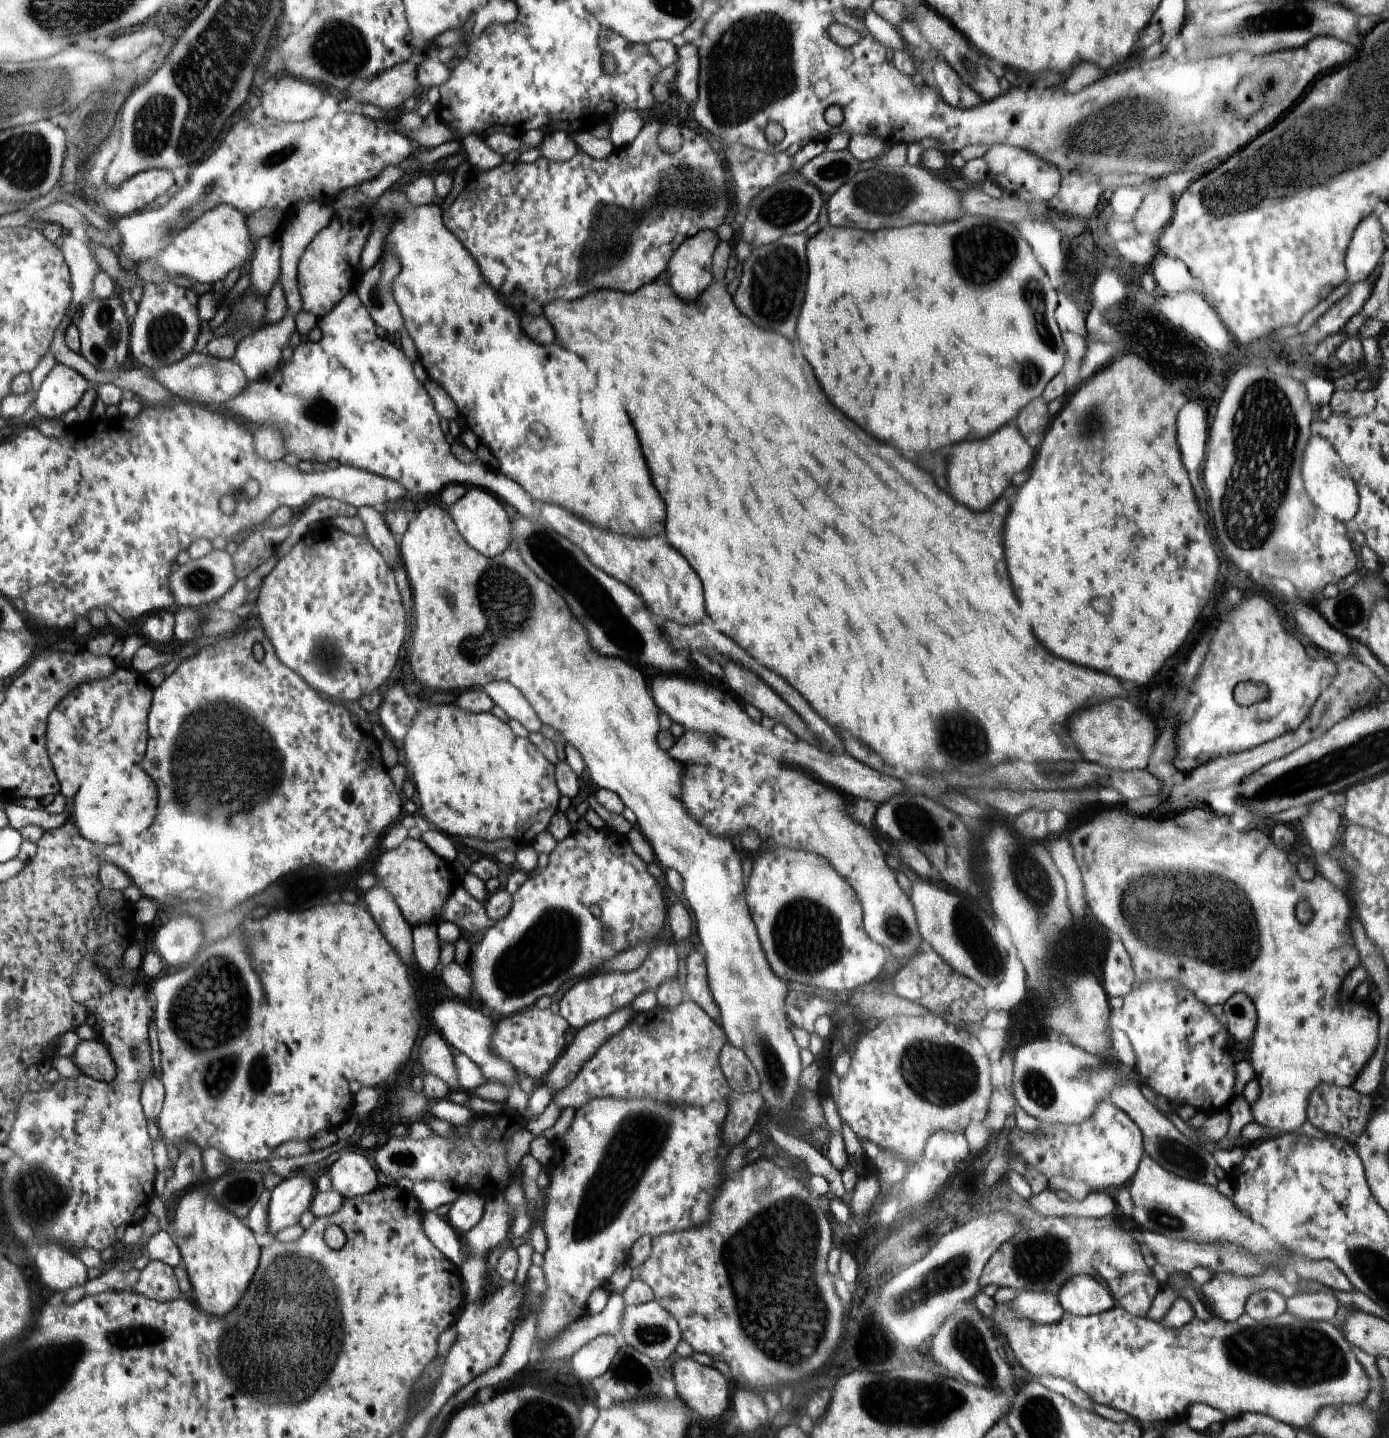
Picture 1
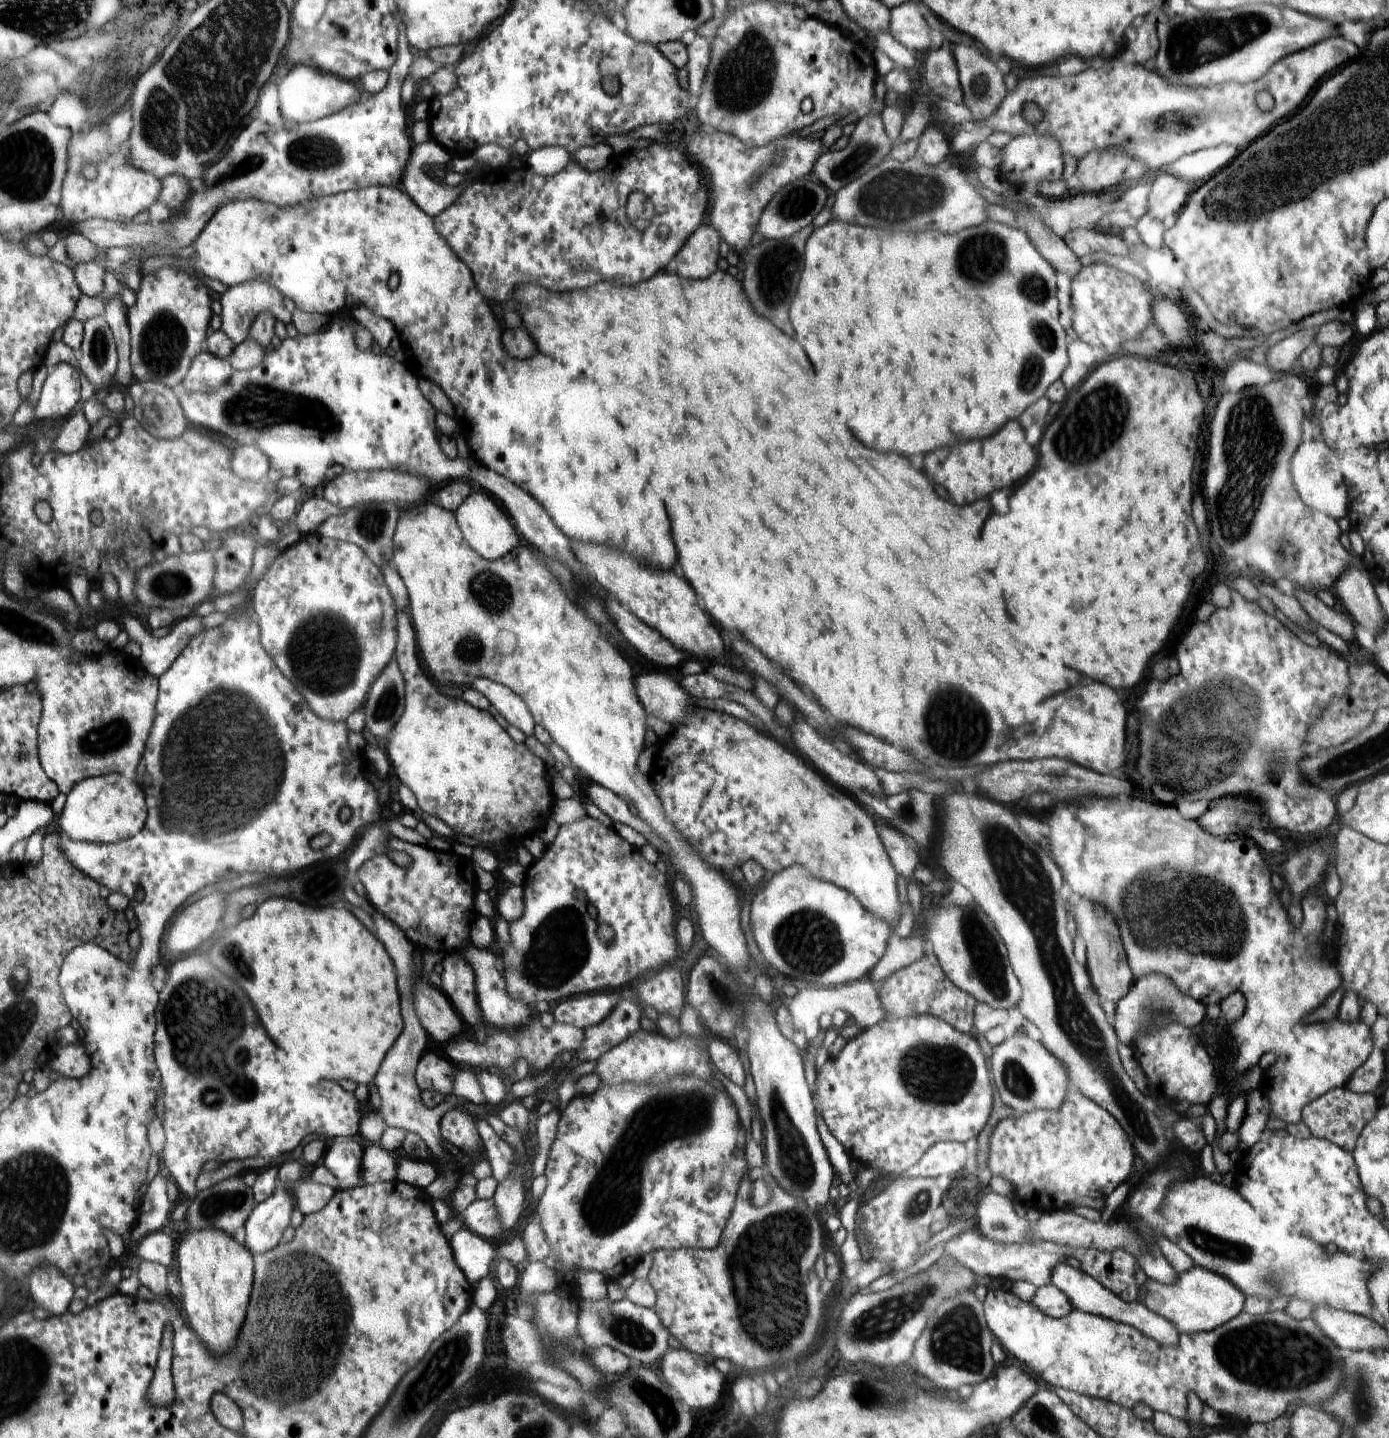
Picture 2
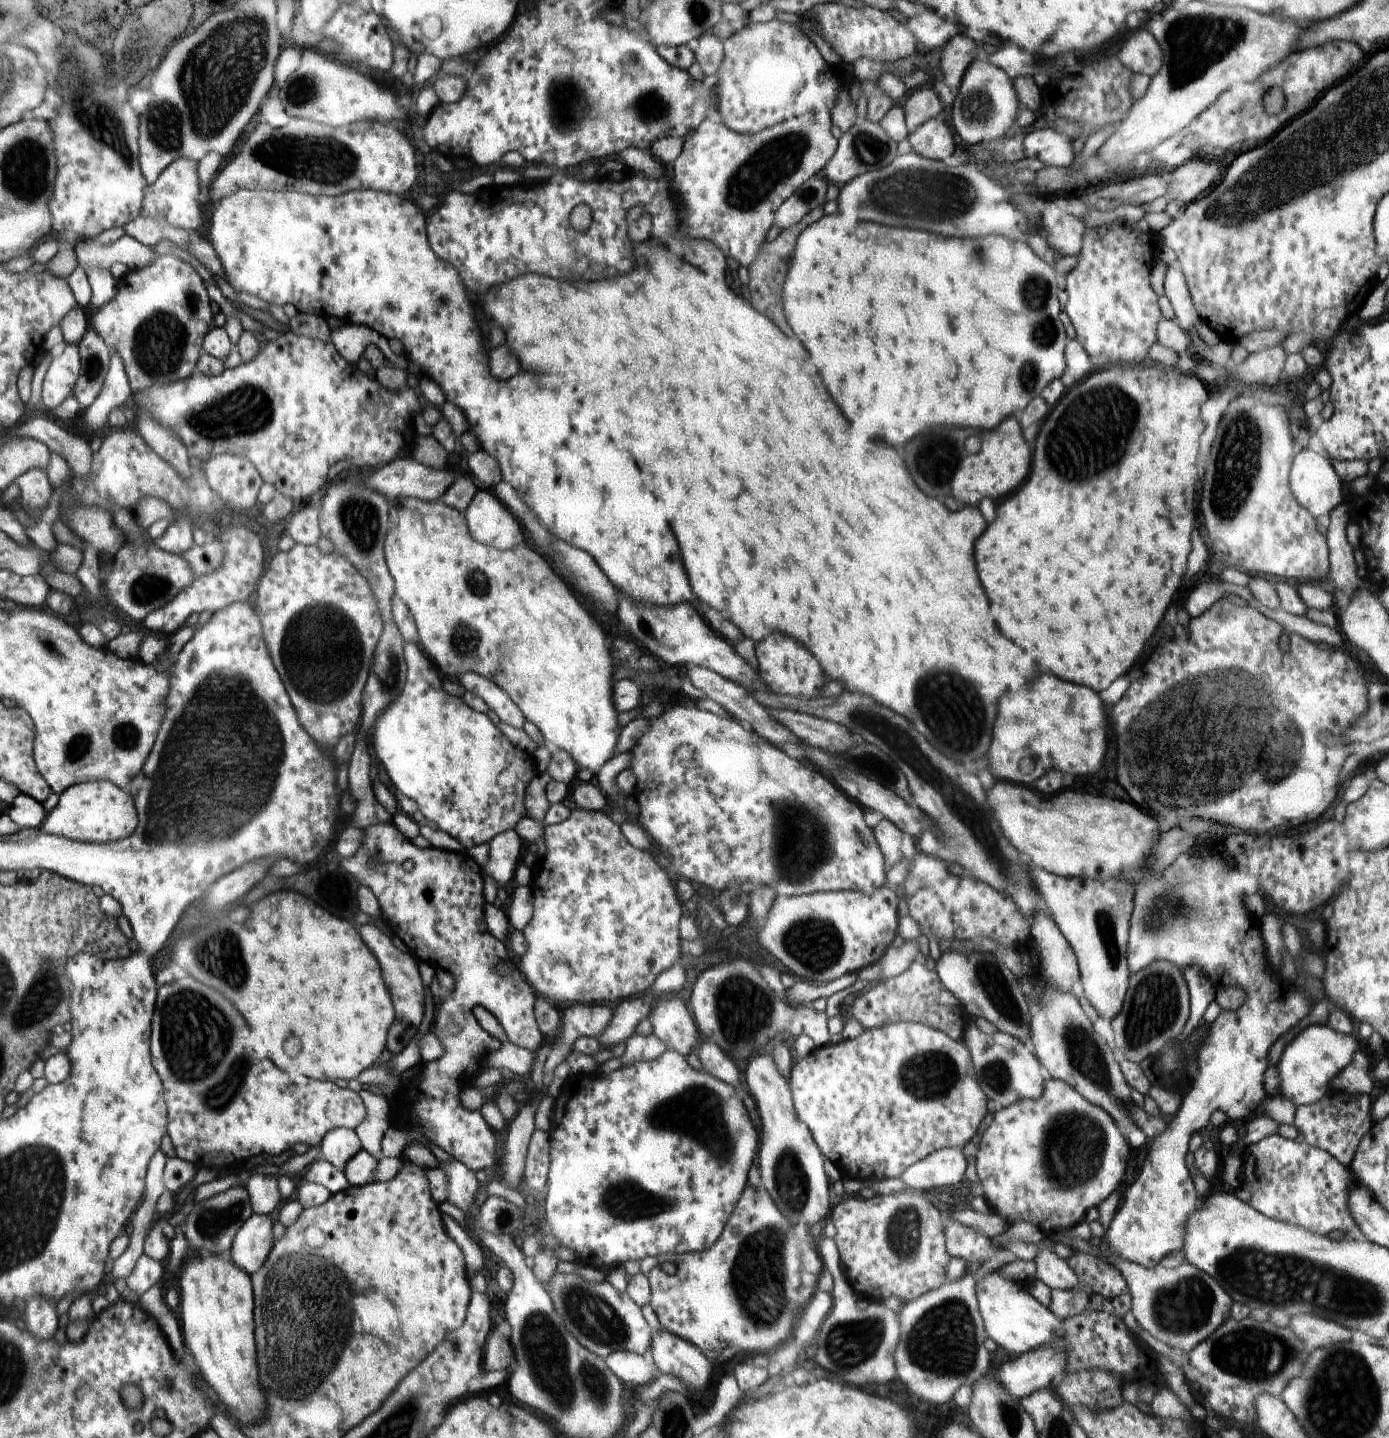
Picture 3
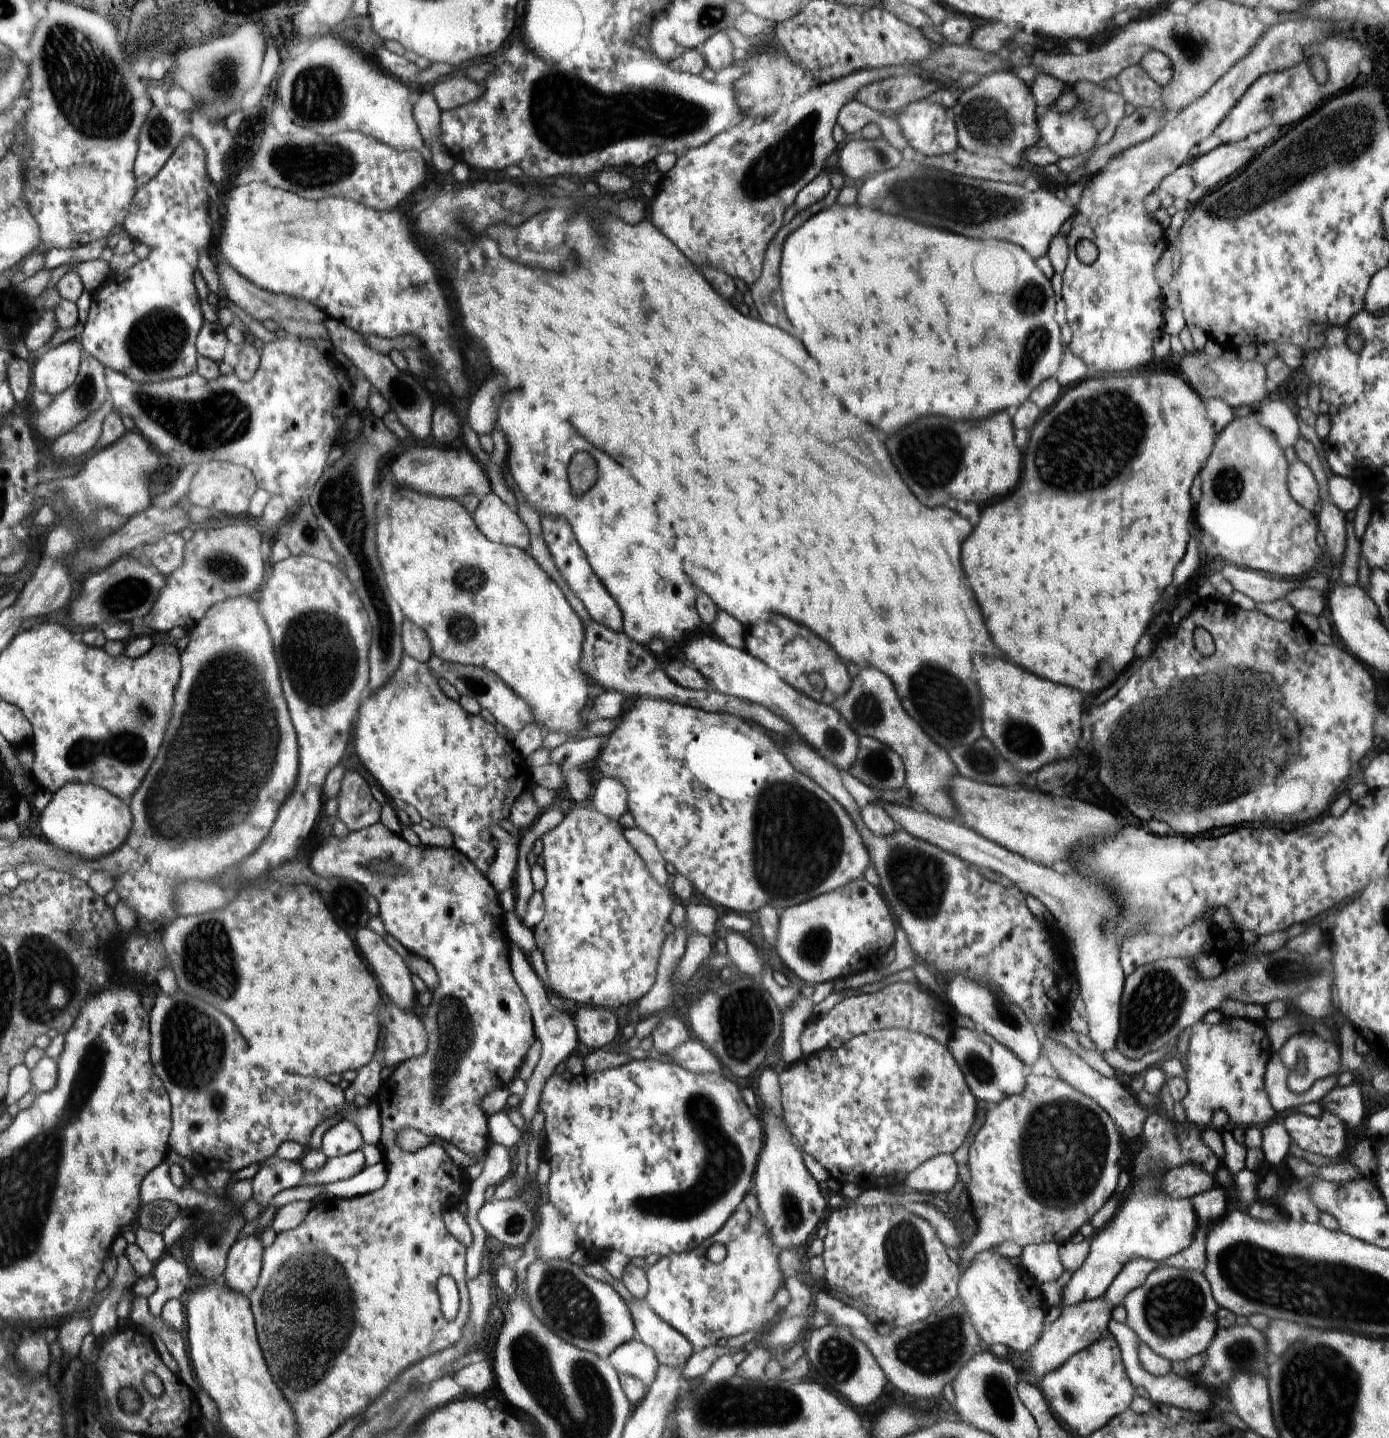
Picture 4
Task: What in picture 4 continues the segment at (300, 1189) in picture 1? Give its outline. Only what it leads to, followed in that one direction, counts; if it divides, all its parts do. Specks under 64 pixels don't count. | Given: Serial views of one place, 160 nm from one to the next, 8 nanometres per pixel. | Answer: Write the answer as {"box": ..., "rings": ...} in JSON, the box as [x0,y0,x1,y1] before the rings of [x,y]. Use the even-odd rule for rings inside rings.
{"box":[222,1236,263,1297],"rings":[[[258,1236],[237,1240],[228,1251],[225,1272],[222,1274],[227,1286],[248,1297],[259,1282],[263,1254]]]}

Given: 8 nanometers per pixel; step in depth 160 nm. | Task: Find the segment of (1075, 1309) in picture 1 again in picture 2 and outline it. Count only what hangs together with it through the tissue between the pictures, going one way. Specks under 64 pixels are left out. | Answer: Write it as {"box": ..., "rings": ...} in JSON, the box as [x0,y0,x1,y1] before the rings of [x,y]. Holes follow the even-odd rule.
{"box":[1051,1263,1179,1347],"rings":[[[1056,1263],[1056,1266],[1053,1266],[1051,1270],[1051,1284],[1060,1290],[1063,1299],[1070,1301],[1074,1309],[1138,1328],[1140,1333],[1164,1346],[1175,1347],[1179,1343],[1179,1334],[1172,1323],[1160,1315],[1152,1313],[1144,1306],[1144,1303],[1123,1301],[1105,1286],[1102,1286],[1092,1275],[1080,1269],[1064,1263]]]}

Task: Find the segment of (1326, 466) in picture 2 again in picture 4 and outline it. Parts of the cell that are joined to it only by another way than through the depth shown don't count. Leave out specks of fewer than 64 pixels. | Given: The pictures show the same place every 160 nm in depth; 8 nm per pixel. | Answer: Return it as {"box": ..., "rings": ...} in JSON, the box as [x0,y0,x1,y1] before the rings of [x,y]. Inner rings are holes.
{"box":[1287,459,1319,512],"rings":[[[1300,459],[1292,462],[1288,469],[1287,489],[1291,497],[1310,512],[1319,501],[1319,488],[1313,472]]]}

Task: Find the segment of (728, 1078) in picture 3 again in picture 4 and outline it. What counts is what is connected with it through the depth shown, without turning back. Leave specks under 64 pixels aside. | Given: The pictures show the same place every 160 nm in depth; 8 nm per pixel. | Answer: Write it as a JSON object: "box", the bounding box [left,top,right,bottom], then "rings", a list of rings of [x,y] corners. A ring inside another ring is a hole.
{"box":[671,1039,720,1073],"rings":[[[688,1039],[684,1044],[671,1050],[672,1063],[692,1073],[718,1073],[720,1064],[714,1053],[702,1042]]]}

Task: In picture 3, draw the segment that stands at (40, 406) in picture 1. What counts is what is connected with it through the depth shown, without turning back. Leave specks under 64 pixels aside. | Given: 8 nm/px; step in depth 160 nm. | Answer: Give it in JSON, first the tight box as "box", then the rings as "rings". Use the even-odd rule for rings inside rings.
{"box":[42,344,82,411],"rings":[[[67,344],[60,356],[52,359],[42,383],[42,402],[53,411],[70,397],[82,369],[78,345]]]}

